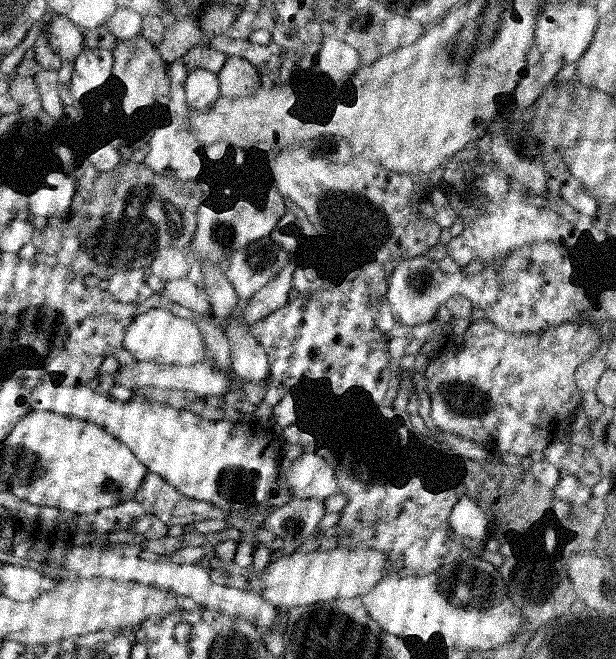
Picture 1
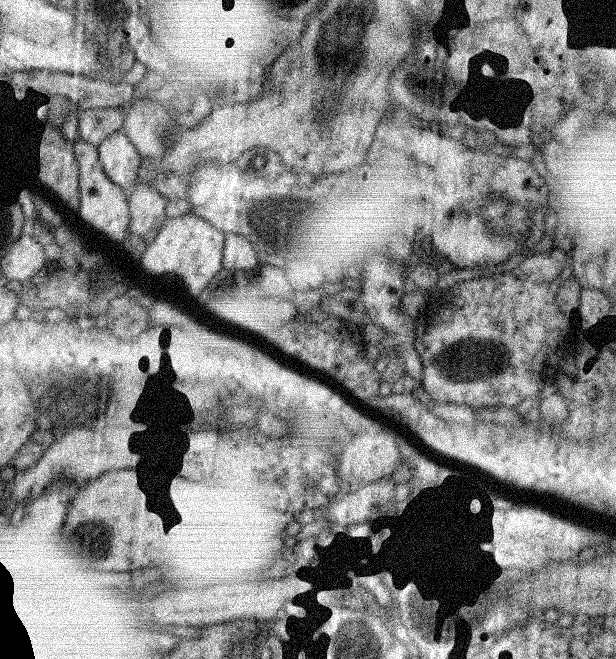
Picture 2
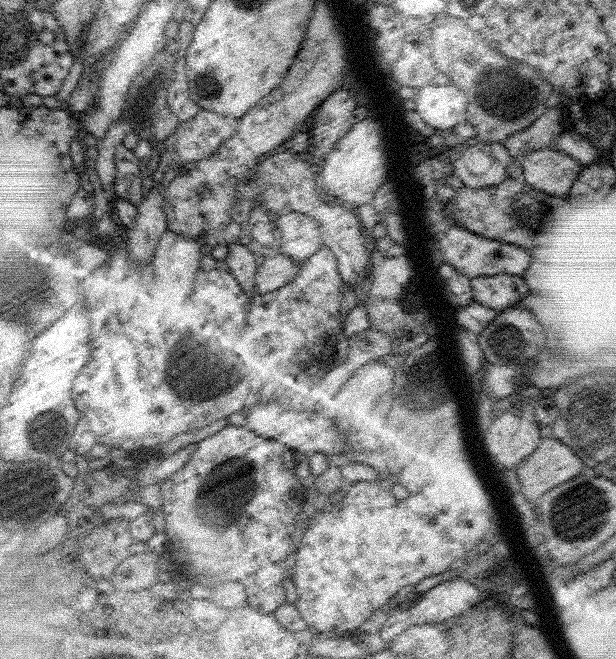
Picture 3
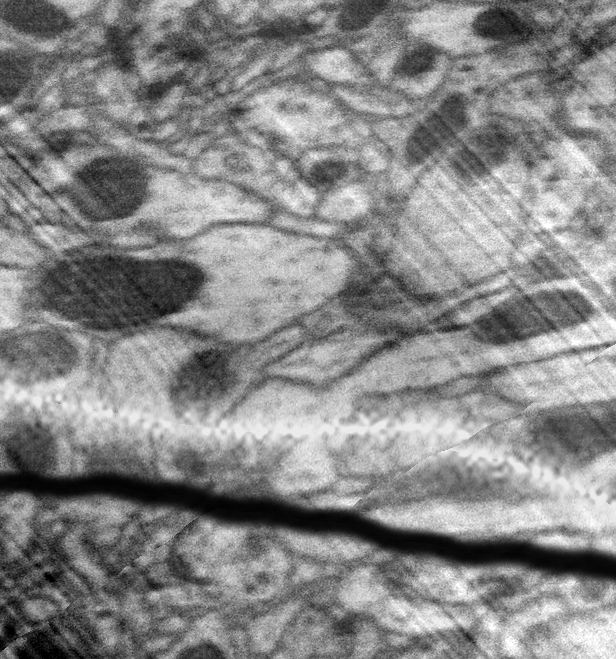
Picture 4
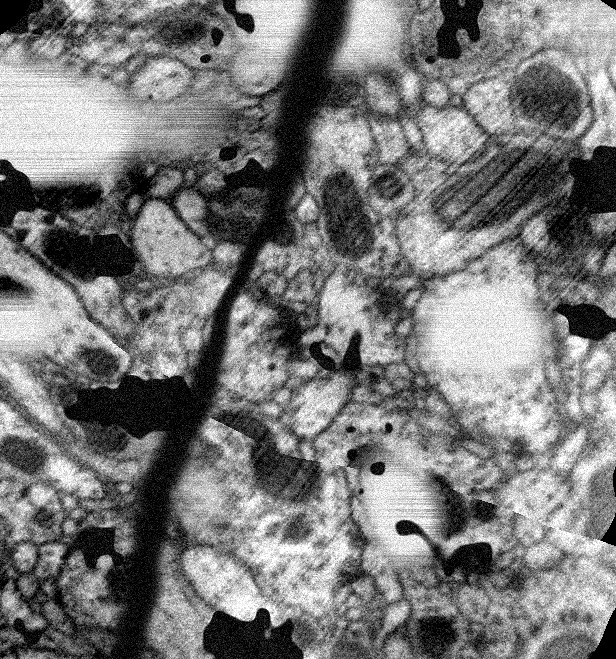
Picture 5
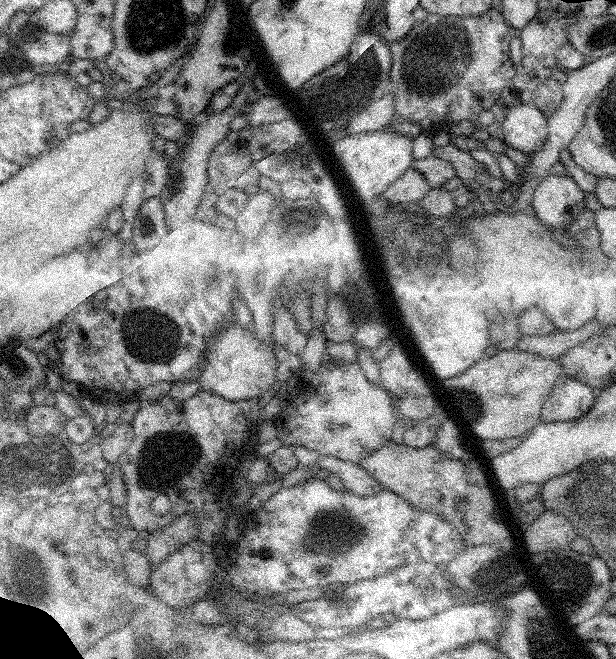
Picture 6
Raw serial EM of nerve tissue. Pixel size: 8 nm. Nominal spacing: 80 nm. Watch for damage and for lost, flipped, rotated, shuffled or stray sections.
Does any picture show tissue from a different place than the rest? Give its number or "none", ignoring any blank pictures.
4

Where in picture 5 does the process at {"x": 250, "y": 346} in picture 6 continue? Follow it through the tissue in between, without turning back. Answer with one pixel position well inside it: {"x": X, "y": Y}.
{"x": 312, "y": 407}

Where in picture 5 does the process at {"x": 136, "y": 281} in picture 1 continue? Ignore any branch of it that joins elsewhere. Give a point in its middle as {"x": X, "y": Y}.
{"x": 168, "y": 181}

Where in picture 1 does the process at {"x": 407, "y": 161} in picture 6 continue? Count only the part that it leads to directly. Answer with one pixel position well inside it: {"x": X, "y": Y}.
{"x": 158, "y": 337}

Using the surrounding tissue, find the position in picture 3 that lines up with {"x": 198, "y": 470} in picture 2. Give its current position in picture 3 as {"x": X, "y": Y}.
{"x": 253, "y": 122}

